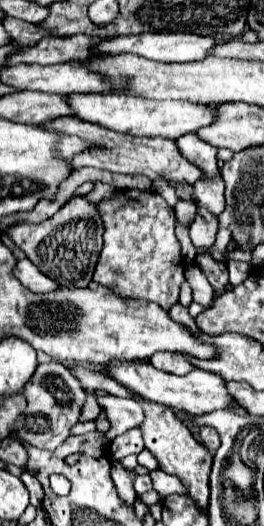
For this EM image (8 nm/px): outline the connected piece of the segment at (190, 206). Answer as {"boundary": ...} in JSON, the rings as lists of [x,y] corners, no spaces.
{"boundary":[[[178,201],[174,207],[174,213],[176,213],[176,219],[180,223],[190,225],[194,221],[194,215],[196,215],[196,203],[194,201]]]}

